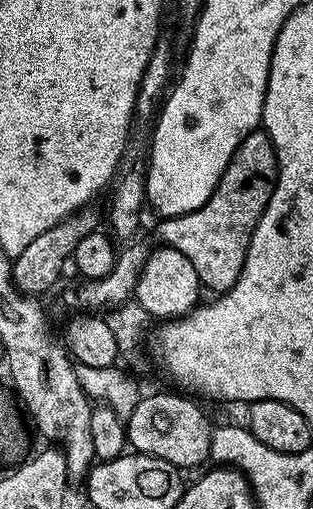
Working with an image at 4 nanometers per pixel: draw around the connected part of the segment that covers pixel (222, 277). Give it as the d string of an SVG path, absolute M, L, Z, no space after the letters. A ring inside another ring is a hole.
M251 132L239 143L235 155L231 155L231 163L227 163L221 181L203 207L182 217L161 221L162 225L157 229L161 241L175 251L181 251L191 261L206 290L214 289L212 292L220 295L239 279L251 235L273 194L271 179L276 178L277 170L277 152L273 150L268 133Z

